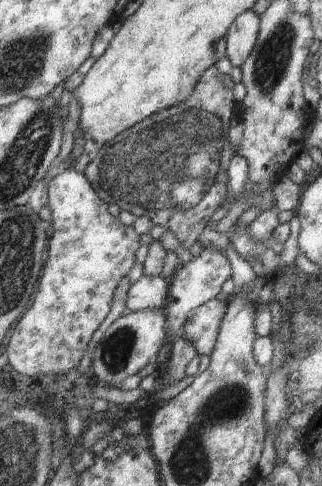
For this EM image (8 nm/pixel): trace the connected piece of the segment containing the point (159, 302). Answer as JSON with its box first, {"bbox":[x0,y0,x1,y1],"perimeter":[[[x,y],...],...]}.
{"bbox":[126,274,169,313],"perimeter":[[[145,274],[129,287],[126,305],[133,313],[147,309],[163,309],[167,306],[169,281]]]}

